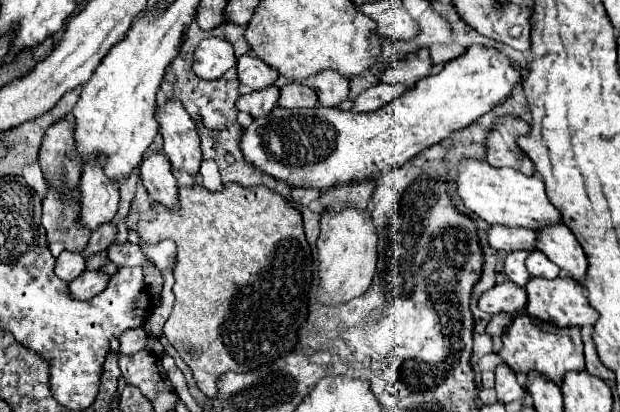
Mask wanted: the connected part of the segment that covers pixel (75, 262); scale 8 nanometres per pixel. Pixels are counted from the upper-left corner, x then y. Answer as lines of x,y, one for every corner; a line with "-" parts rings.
63,251
57,257
57,265
55,265
55,275
61,277
63,281
71,283
75,277
79,277
85,271
85,259
81,253
71,253
71,251

